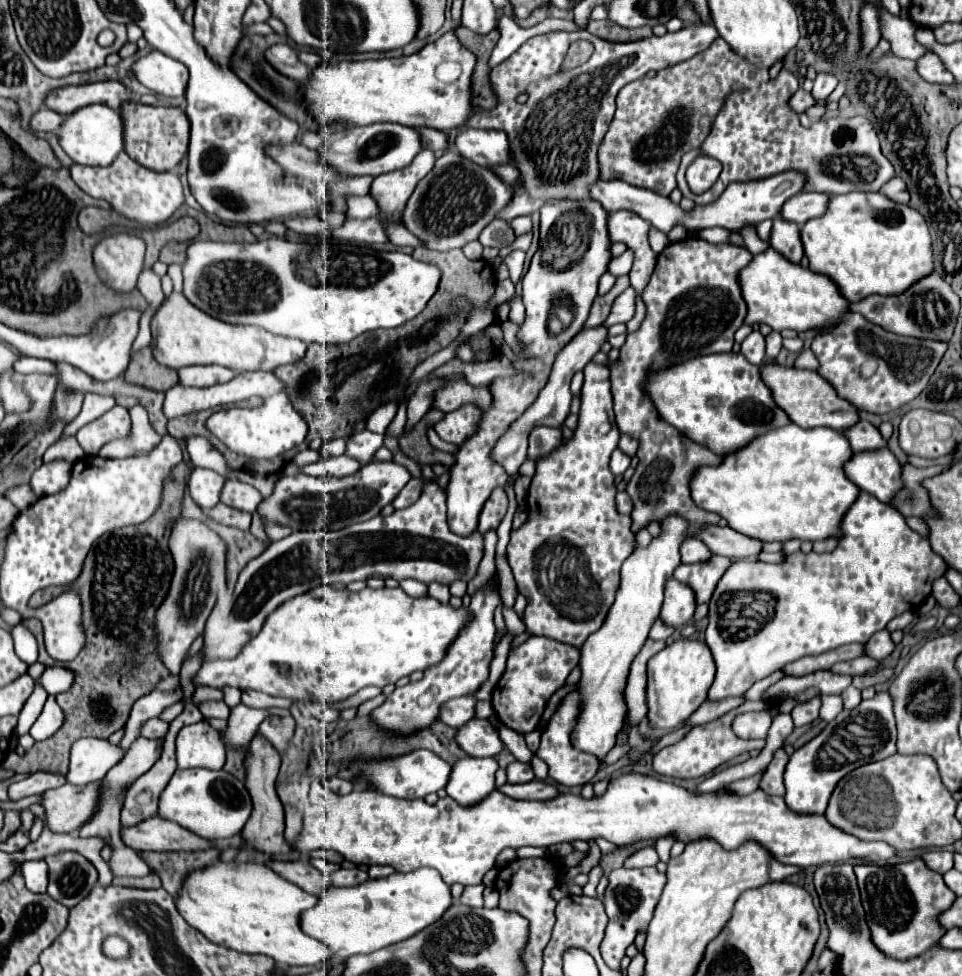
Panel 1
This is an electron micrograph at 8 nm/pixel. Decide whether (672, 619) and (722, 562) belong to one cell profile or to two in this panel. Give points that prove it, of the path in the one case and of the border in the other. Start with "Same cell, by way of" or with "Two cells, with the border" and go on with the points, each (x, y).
Two cells, with the border (673, 575), (677, 580), (679, 580), (679, 582), (688, 584), (694, 590), (694, 595), (697, 599), (698, 604)

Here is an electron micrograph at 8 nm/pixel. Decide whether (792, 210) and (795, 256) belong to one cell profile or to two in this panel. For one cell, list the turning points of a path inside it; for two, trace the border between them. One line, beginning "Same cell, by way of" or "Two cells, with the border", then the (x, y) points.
Two cells, with the border (780, 217), (782, 219), (785, 219), (787, 222), (792, 222), (793, 224), (797, 224), (797, 226), (800, 227)

